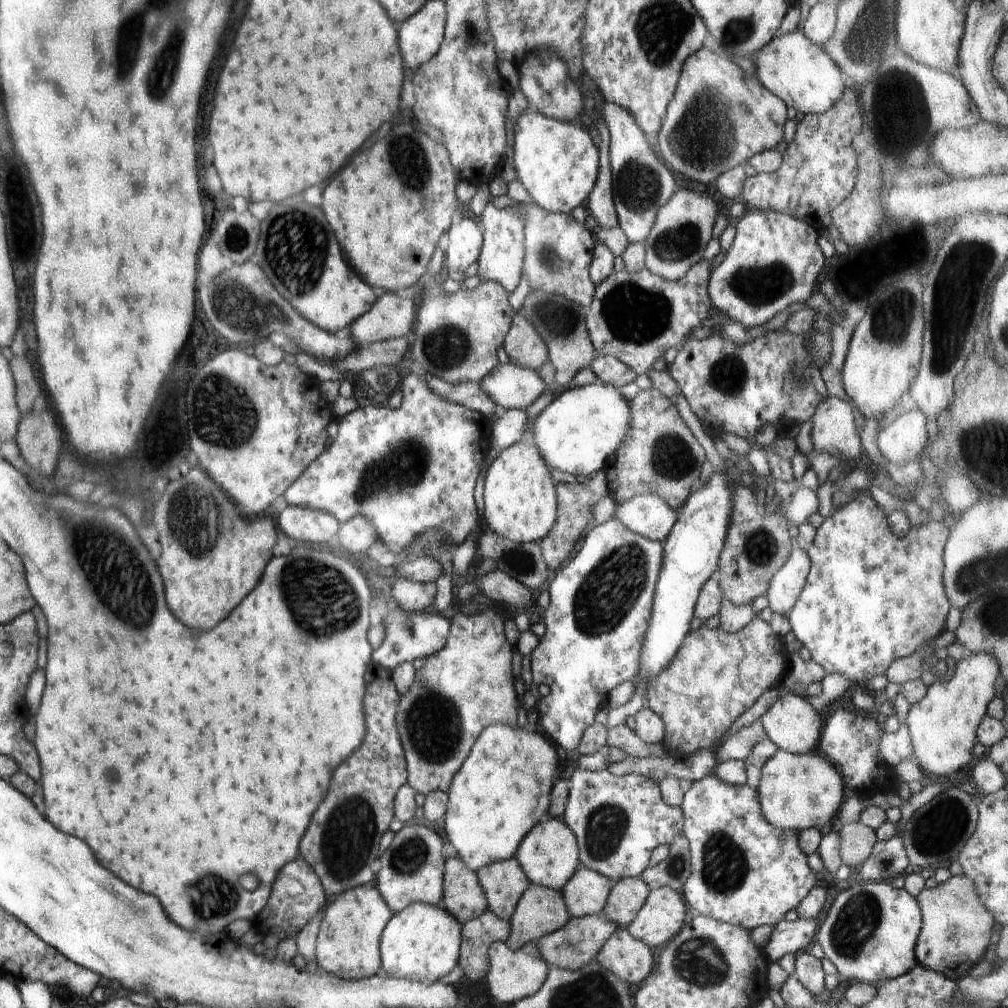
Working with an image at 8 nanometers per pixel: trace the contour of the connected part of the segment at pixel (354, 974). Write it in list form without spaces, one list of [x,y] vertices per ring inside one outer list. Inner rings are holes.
[[[374,884],[350,890],[344,890],[339,897],[324,908],[324,918],[320,922],[320,929],[317,935],[316,944],[316,962],[322,970],[336,974],[338,978],[346,978],[352,980],[360,980],[360,978],[368,978],[374,976],[381,966],[381,954],[379,951],[379,942],[381,941],[381,934],[393,912],[382,898],[380,891]]]

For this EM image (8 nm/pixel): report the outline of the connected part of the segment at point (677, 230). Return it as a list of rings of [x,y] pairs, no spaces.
[[[680,185],[670,200],[658,209],[654,224],[645,240],[645,269],[651,274],[660,276],[664,280],[681,280],[686,272],[690,271],[697,263],[700,263],[705,252],[706,245],[712,238],[712,227],[718,216],[716,202],[704,193],[698,193],[693,189]]]

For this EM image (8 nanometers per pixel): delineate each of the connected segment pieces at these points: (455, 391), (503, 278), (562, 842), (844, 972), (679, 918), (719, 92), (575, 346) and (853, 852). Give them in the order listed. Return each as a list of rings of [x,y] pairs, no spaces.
[[[424,374],[426,387],[440,399],[464,406],[488,418],[495,412],[493,401],[475,383],[449,384],[439,377]]]
[[[488,199],[486,202],[483,213],[480,214],[482,224],[484,224],[483,229],[483,245],[481,248],[481,254],[478,262],[478,274],[480,277],[480,284],[494,283],[500,284],[500,287],[505,290],[508,295],[511,295],[516,291],[521,278],[523,277],[523,261],[524,261],[524,227],[523,220],[519,214],[519,207],[513,207],[512,209],[497,209],[493,202]]]
[[[550,816],[536,824],[522,839],[515,857],[530,884],[551,888],[554,891],[561,891],[581,865],[574,833],[564,821]]]
[[[862,880],[836,896],[826,919],[818,927],[816,938],[825,958],[836,966],[840,978],[880,986],[888,979],[911,971],[918,964],[915,948],[921,928],[921,910],[916,897],[903,888],[894,888],[890,882]]]
[[[668,887],[651,890],[635,919],[627,926],[629,933],[650,948],[662,946],[675,937],[684,924],[685,901]]]
[[[700,48],[696,54],[684,60],[674,96],[666,108],[664,120],[655,139],[655,149],[676,176],[689,182],[698,180],[702,184],[710,184],[731,168],[745,165],[751,156],[768,149],[776,149],[783,140],[784,124],[788,120],[787,112],[786,104],[768,92],[754,73],[744,72],[724,54],[718,55]]]
[[[530,291],[524,300],[521,312],[546,344],[549,362],[555,371],[558,386],[568,386],[579,371],[589,369],[597,358],[590,334],[586,327],[586,310],[578,304],[541,291]]]
[[[862,821],[843,825],[837,835],[841,861],[850,867],[860,868],[870,856],[875,842],[878,841],[875,830],[866,826]]]

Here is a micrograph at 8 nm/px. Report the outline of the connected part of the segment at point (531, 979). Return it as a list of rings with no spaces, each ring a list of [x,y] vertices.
[[[493,942],[488,949],[488,988],[500,1004],[514,1004],[517,1000],[531,997],[542,988],[548,976],[548,964],[539,954],[536,942],[526,943],[518,950],[510,950],[506,943]]]

